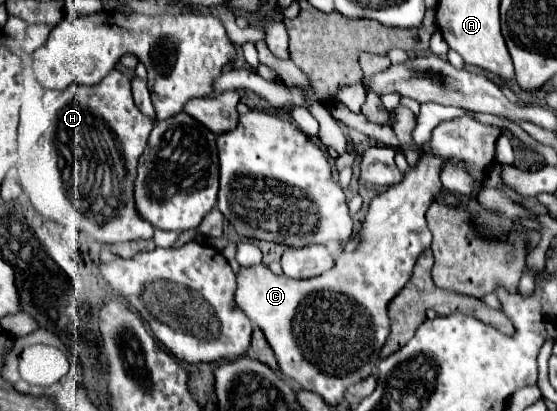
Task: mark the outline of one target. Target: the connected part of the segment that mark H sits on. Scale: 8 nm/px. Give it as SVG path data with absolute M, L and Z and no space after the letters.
M112 70L100 84L94 86L78 86L72 84L66 90L44 90L44 94L40 96L40 106L32 108L30 112L20 112L20 124L18 124L18 182L28 184L28 192L32 198L40 198L40 202L44 204L44 196L52 196L52 194L66 194L68 200L72 202L72 206L76 208L76 212L84 218L84 224L80 224L80 230L88 236L92 236L98 242L104 244L120 244L120 242L128 242L128 240L138 240L138 238L152 238L154 234L154 226L150 222L146 222L138 210L136 210L136 202L134 202L134 180L136 180L136 166L138 166L138 158L146 148L148 142L148 134L154 128L154 124L150 122L150 118L146 118L132 100L132 90L130 90L130 74L122 72L122 70Z

